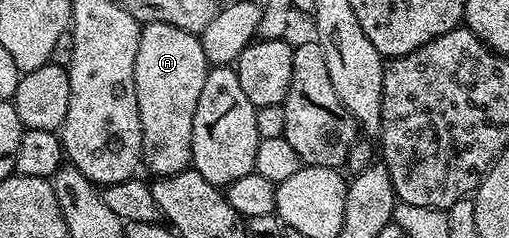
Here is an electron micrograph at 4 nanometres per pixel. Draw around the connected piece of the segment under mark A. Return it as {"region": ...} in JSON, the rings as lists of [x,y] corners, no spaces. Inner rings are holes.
{"region":[[[162,22],[141,27],[134,86],[142,118],[142,160],[153,177],[173,176],[191,165],[194,110],[198,110],[198,97],[202,95],[209,67],[199,36]]]}

